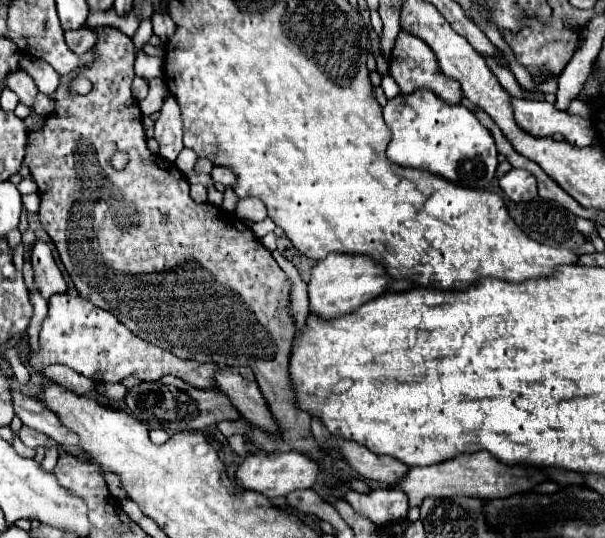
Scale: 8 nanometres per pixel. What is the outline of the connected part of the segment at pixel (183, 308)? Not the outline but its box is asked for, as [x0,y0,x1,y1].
[25,27,319,459]

